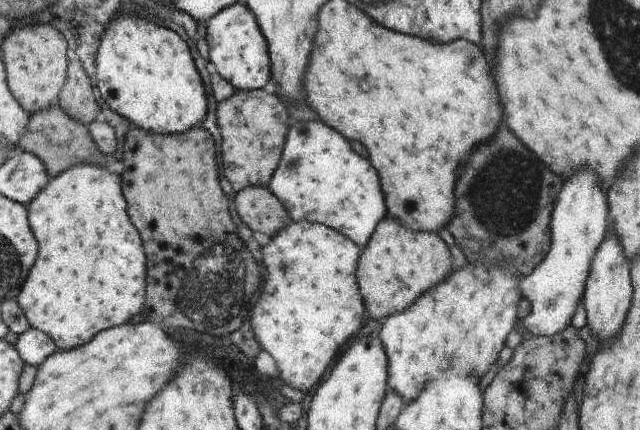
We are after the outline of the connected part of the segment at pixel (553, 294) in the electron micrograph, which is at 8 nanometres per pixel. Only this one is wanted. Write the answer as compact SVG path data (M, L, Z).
M580 169L579 173L564 180L552 210L550 229L549 252L529 276L521 277L518 282L522 296L531 304L529 314L520 324L535 336L551 336L569 326L584 295L595 251L606 240L608 200L593 171Z

